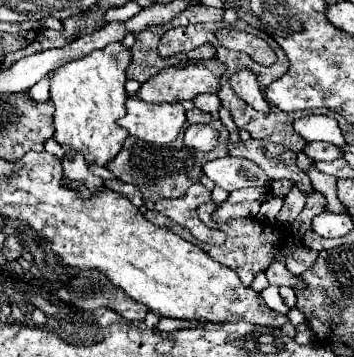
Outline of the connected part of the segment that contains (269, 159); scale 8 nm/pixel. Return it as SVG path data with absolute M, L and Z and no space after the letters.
M247 140L247 142L227 142L227 156L239 156L253 160L257 166L267 170L273 180L289 178L293 180L303 194L311 194L315 188L309 176L297 168L297 156L289 148L263 140Z

